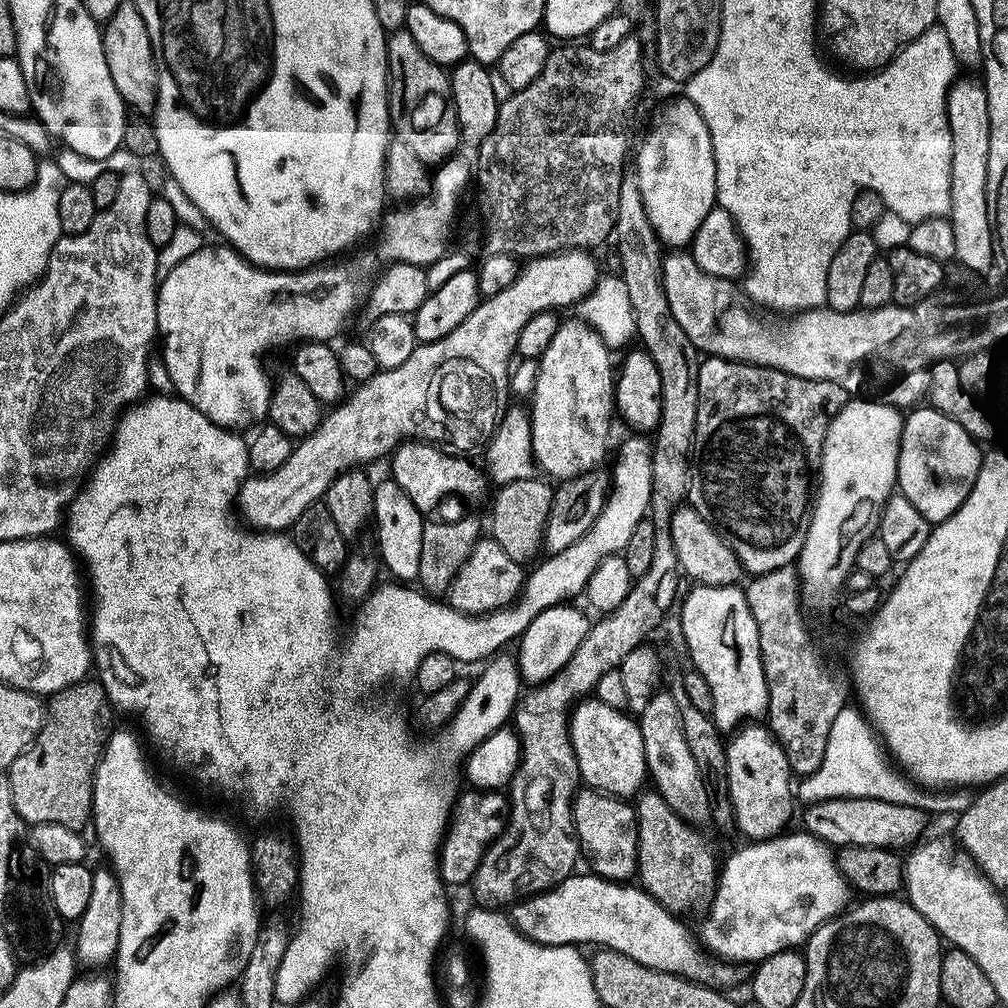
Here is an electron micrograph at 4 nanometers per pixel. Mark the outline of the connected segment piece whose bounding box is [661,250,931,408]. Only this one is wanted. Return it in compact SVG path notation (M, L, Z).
M676 250L668 255L663 257L661 272L670 312L697 351L711 356L726 357L728 360L778 368L784 373L807 380L837 382L850 394L866 393L877 396L884 403L899 408L913 407L923 401L928 394L931 369L920 351L920 335L913 309L890 303L878 308L838 312L821 306L799 311L791 317L793 319L790 322L772 324L758 318L744 306L738 304L732 306L738 294L740 296L739 287L731 280L706 274L694 262L691 253Z

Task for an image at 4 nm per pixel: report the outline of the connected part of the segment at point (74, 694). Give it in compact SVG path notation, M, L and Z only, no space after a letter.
M88 683L71 684L47 701L44 725L36 735L36 741L6 769L10 778L10 790L14 794L14 806L25 825L58 823L59 826L80 830L83 829L83 824L87 825L91 821L92 779L106 739L106 731L100 725L100 711L106 705L106 697L103 684Z

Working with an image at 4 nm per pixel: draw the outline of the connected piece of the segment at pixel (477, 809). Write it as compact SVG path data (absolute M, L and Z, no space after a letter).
M467 790L457 795L448 827L442 837L438 853L440 878L445 885L467 885L472 875L479 870L480 860L489 844L504 831L510 811L510 800L500 790Z

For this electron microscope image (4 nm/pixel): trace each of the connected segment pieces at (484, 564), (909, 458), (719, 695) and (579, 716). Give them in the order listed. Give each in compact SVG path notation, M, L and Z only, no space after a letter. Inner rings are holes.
M481 538L470 550L470 558L458 570L454 582L446 593L447 603L463 612L465 616L480 616L483 612L493 612L499 608L506 608L517 596L524 586L526 572L521 561L510 558L502 546L491 538Z
M916 406L904 417L904 429L900 439L900 461L896 467L896 482L899 495L904 496L928 520L928 523L935 526L948 516L954 515L966 502L966 498L972 493L972 488L980 476L982 463L981 445L972 438L954 420L946 414L931 406Z
M696 584L685 596L683 593L679 608L680 632L692 659L691 667L706 678L710 694L714 694L712 721L725 734L731 734L749 722L759 721L768 711L768 687L760 657L758 626L754 614L750 614L743 587Z
M585 698L573 707L570 727L580 778L587 787L621 798L635 797L645 787L644 780L646 782L649 773L642 730L627 711L606 705L597 698Z

